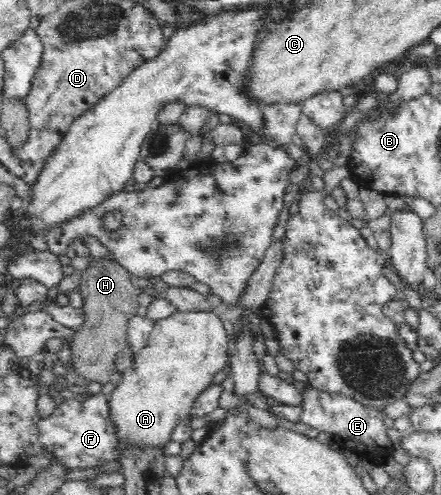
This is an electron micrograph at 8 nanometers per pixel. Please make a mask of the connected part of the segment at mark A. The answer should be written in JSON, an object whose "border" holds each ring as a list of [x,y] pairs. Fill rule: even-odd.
{"border":[[[177,311],[168,319],[164,318],[163,320],[156,321],[153,324],[153,330],[148,340],[148,345],[135,354],[133,363],[121,374],[121,380],[119,384],[115,386],[114,392],[112,392],[112,398],[109,400],[109,413],[111,414],[110,422],[114,422],[118,430],[118,437],[120,437],[120,452],[130,441],[142,443],[142,445],[146,446],[156,445],[156,447],[162,447],[168,444],[169,436],[172,434],[172,431],[189,418],[189,413],[190,410],[192,410],[194,401],[208,388],[208,386],[213,384],[212,380],[214,380],[214,376],[216,376],[218,372],[228,371],[232,342],[233,339],[226,334],[224,321],[222,321],[222,318],[218,318],[212,311]]]}

